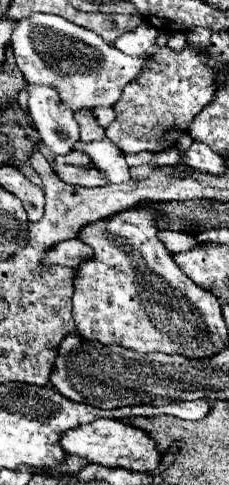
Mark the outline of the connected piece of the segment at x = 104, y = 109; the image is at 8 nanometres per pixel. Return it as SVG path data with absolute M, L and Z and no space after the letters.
M95 106L95 108L89 108L89 110L93 110L93 116L97 116L97 122L101 122L103 128L107 128L115 120L113 106Z

